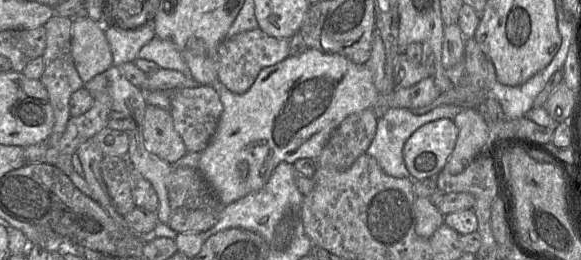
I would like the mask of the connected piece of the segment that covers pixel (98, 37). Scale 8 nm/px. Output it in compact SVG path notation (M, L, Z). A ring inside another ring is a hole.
M89 17L73 20L71 53L76 70L84 83L113 65L104 26Z

